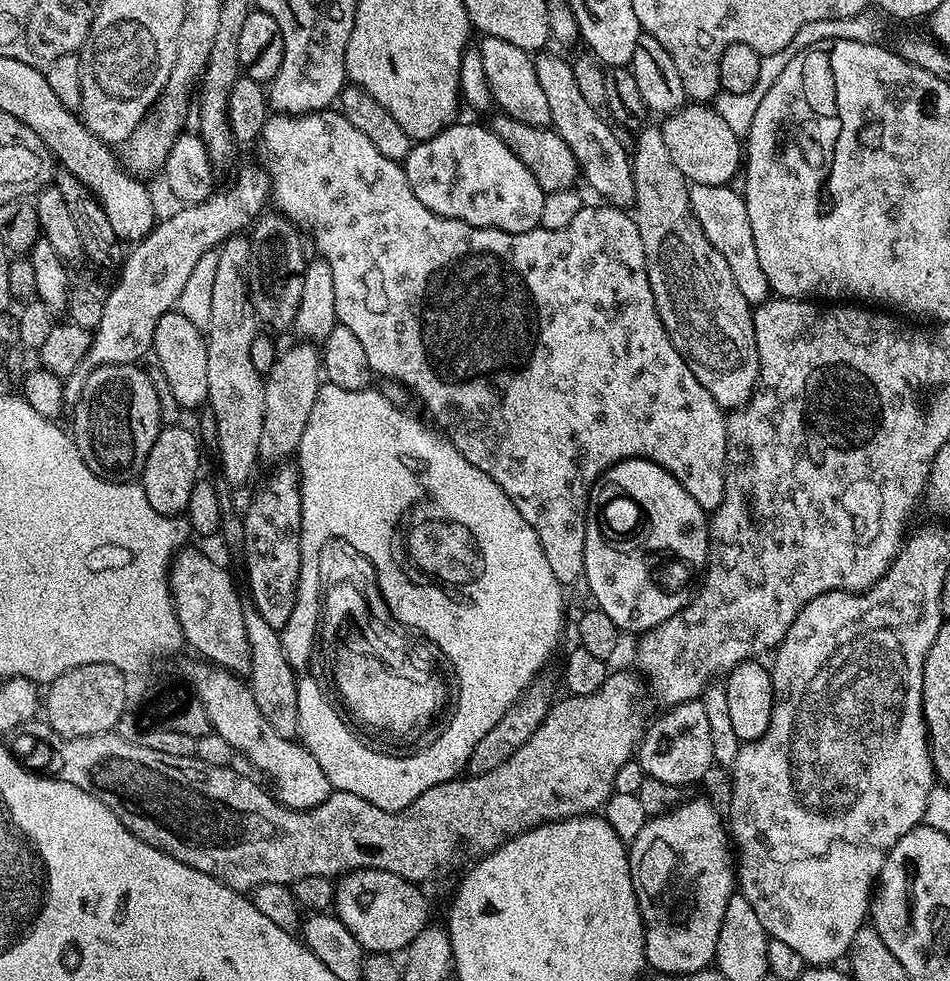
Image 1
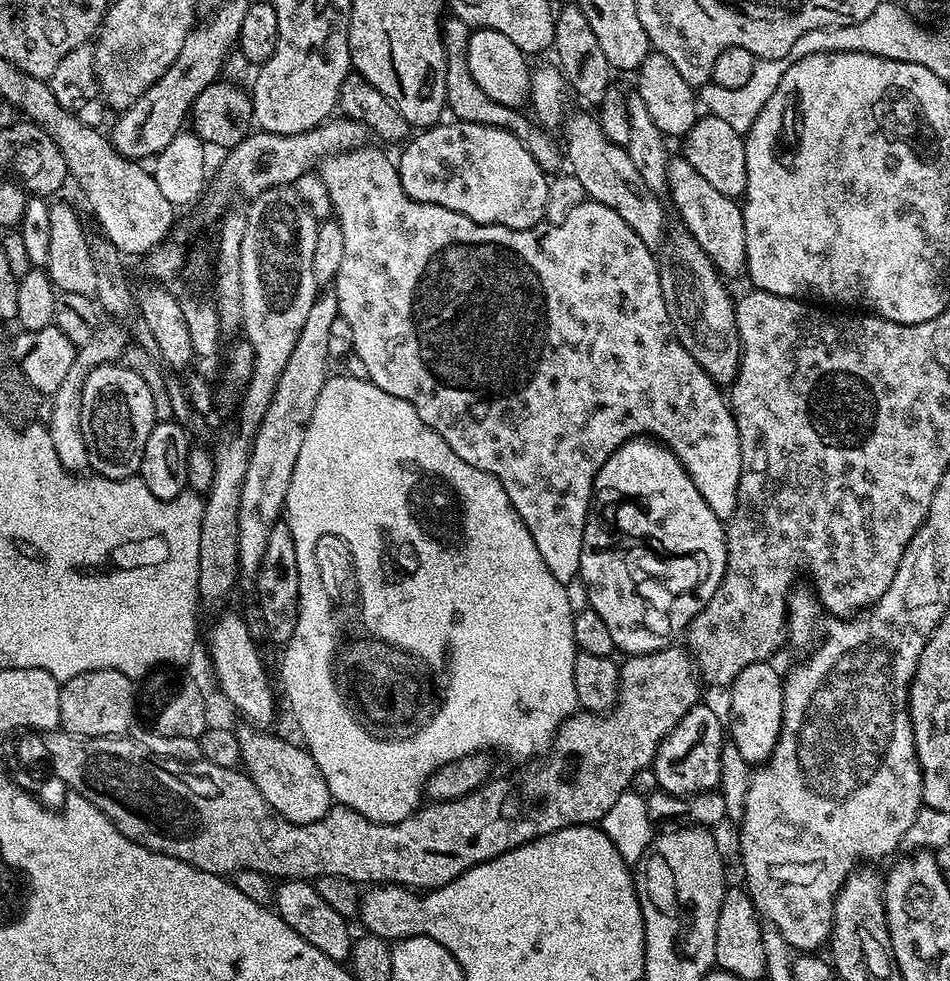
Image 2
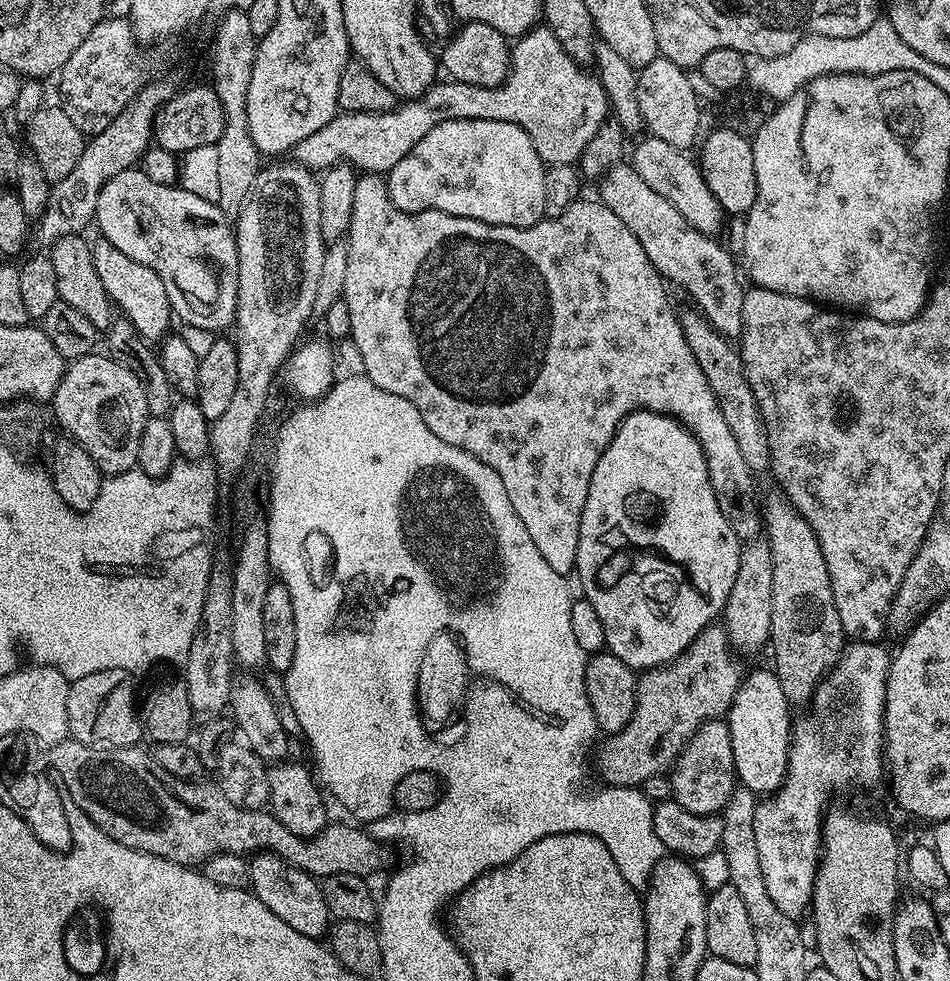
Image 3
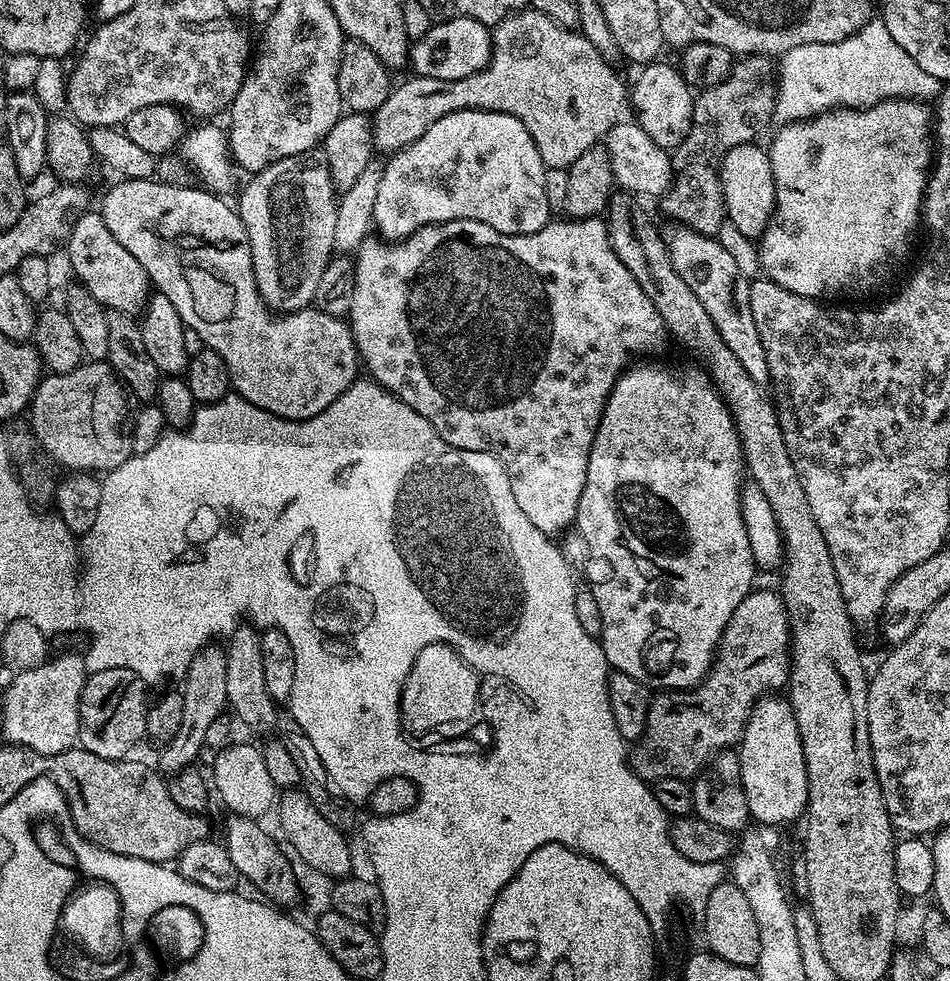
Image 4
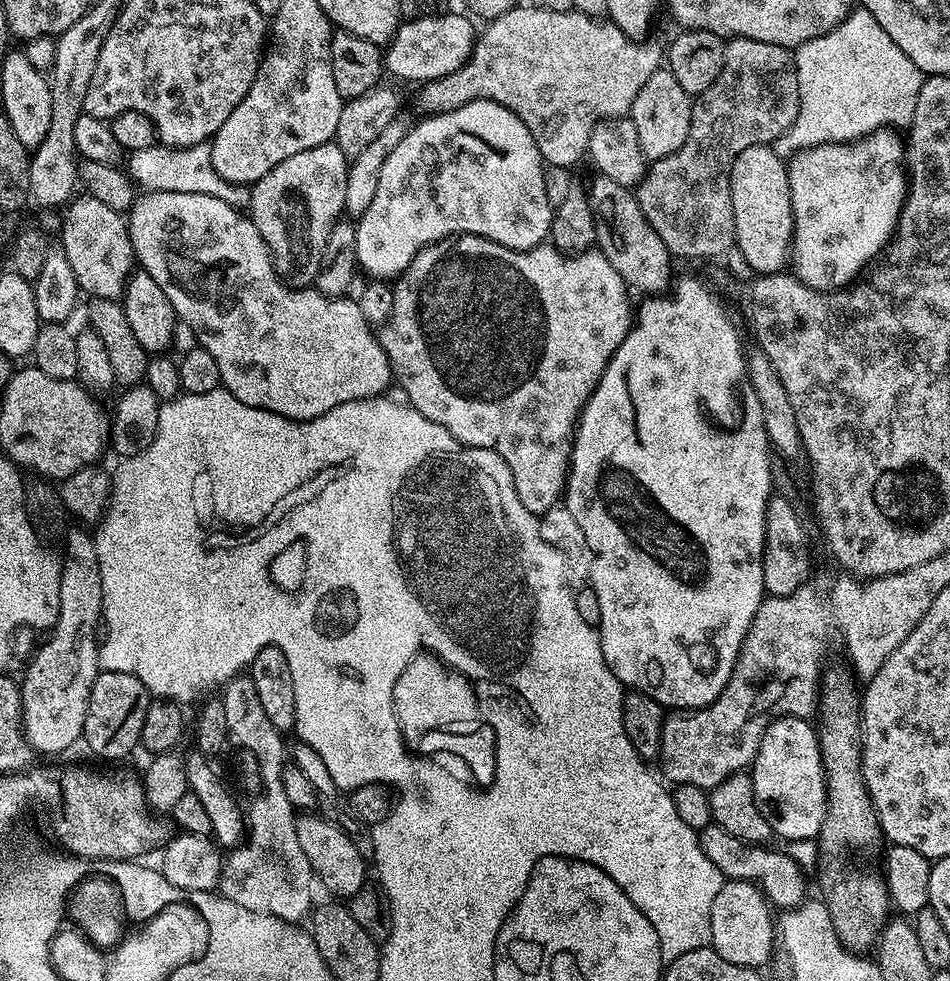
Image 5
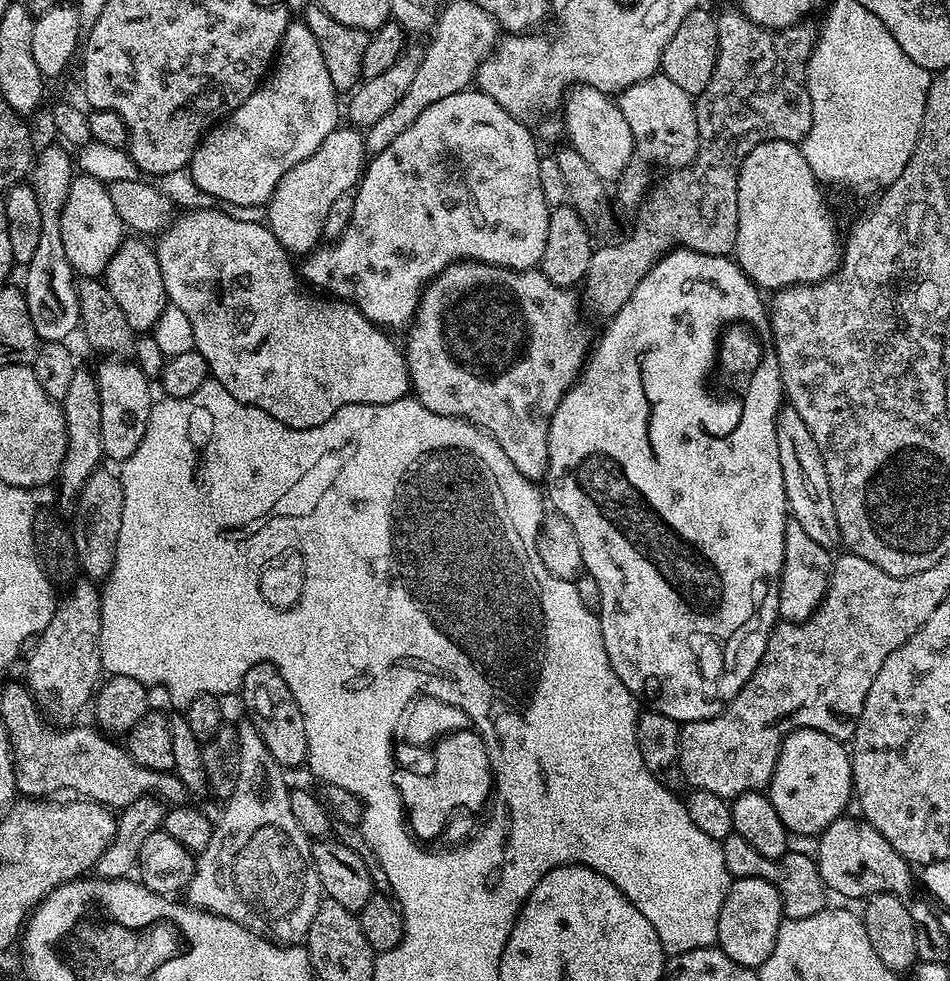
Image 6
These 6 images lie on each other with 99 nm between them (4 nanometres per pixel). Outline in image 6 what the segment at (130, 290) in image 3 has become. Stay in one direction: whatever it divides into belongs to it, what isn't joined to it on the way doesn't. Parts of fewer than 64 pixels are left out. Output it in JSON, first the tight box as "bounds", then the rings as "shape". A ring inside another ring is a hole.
{"bounds":[60,174,126,278],"shape":[[[83,174],[73,175],[70,182],[70,194],[66,194],[66,204],[62,206],[60,215],[62,247],[66,249],[66,258],[70,258],[72,271],[80,278],[100,278],[107,270],[107,264],[126,239],[126,229],[122,218],[118,218],[118,210],[114,210],[114,202],[110,202],[108,185],[98,178]]]}

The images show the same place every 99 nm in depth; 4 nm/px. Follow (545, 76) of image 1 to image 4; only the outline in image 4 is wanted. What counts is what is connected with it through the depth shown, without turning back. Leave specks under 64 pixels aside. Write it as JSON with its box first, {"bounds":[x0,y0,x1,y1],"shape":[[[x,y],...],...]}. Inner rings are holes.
{"bounds":[666,226,769,386],"shape":[[[676,226],[673,229],[673,232],[666,236],[666,245],[670,262],[674,264],[674,270],[678,270],[678,278],[682,278],[682,282],[686,282],[686,286],[690,286],[690,290],[694,290],[694,294],[698,298],[698,302],[702,302],[706,314],[710,314],[710,322],[714,322],[718,334],[722,334],[722,342],[726,342],[726,346],[730,346],[730,350],[737,356],[738,362],[742,362],[746,374],[750,374],[750,378],[761,386],[767,385],[769,379],[766,350],[762,346],[762,338],[759,336],[758,326],[754,322],[754,310],[750,310],[749,277],[744,277],[744,272],[740,269],[735,254],[726,245],[719,244],[716,236],[704,236],[692,228],[683,226]]]}

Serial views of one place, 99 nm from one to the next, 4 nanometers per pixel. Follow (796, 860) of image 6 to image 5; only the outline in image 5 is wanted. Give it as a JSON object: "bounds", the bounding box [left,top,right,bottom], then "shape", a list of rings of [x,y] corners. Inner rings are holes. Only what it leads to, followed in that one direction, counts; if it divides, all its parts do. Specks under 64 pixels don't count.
{"bounds":[699,822,809,909],"shape":[[[715,822],[699,829],[702,854],[718,866],[720,873],[730,880],[751,880],[764,889],[769,905],[773,909],[797,908],[809,895],[808,880],[800,869],[800,864],[784,852],[771,852],[771,847],[747,844],[742,838],[734,838],[730,830],[722,830]]]}

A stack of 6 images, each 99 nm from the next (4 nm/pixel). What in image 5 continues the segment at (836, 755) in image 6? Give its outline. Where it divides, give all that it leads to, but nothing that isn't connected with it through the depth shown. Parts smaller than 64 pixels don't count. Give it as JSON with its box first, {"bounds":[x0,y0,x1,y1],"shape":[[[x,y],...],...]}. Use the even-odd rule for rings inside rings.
{"bounds":[750,716,828,841],"shape":[[[777,716],[762,734],[758,754],[752,759],[750,775],[756,805],[773,833],[784,840],[815,841],[826,816],[828,784],[824,780],[820,738],[817,729],[808,724],[802,716]]]}

